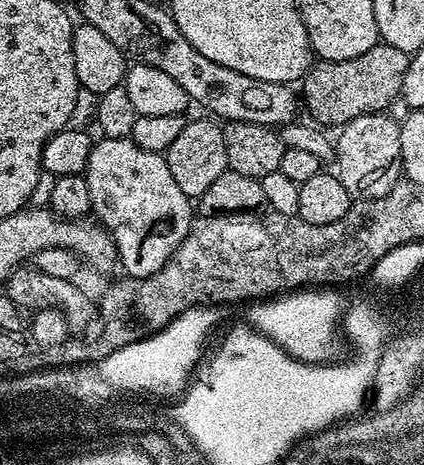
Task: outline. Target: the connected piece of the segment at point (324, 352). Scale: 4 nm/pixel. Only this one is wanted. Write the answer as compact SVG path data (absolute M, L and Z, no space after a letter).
M309 288L309 289L301 289L296 290L292 293L283 294L279 297L275 297L274 299L267 298L263 301L255 301L249 305L250 310L246 314L246 318L244 318L245 323L256 330L257 332L261 333L261 335L267 337L274 343L276 343L285 353L291 355L296 360L301 362L305 362L307 364L323 364L329 363L333 361L337 356L335 356L338 348L336 346L336 320L340 318L340 312L338 316L338 298L340 296L339 289L336 288Z

